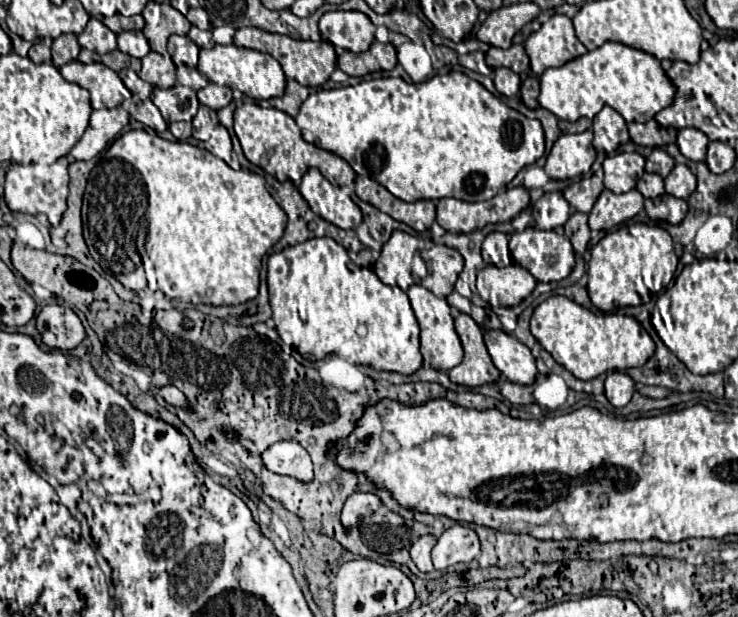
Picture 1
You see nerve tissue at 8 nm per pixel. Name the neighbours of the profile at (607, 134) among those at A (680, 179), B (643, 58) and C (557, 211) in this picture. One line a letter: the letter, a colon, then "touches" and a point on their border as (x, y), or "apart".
A: apart
B: touches (615, 110)
C: apart

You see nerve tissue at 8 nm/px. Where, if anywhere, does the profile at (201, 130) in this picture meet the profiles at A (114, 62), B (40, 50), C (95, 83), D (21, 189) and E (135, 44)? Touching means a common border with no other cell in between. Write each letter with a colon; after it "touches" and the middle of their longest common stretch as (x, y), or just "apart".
A: apart
B: apart
C: apart
D: apart
E: apart

